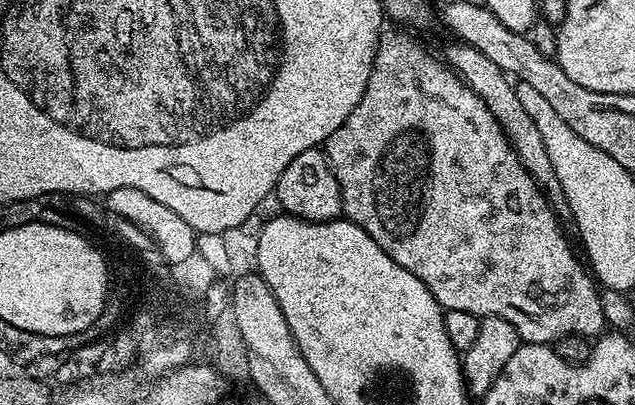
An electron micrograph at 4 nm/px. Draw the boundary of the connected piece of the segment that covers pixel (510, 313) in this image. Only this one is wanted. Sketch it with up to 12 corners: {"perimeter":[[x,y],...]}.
{"perimeter":[[378,38],[345,219],[446,310],[597,338],[599,285],[454,69]]}

